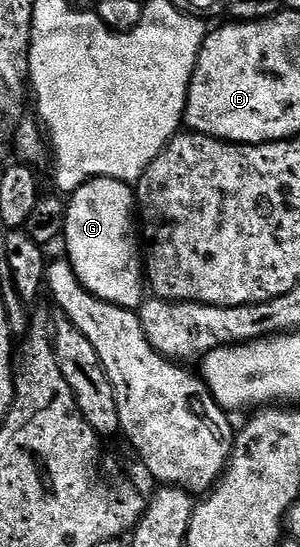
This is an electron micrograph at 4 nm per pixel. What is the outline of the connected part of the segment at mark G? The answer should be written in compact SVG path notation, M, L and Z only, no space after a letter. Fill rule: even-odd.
M93 178L90 182L84 182L76 192L68 195L67 205L65 207L65 233L63 235L63 243L65 242L66 251L64 250L64 253L68 257L71 268L75 268L75 276L79 276L79 284L83 284L83 288L87 288L87 292L99 296L99 300L107 300L119 308L127 308L128 310L137 310L147 298L147 279L143 265L143 250L139 245L139 222L135 217L137 213L137 196L134 187L128 182L120 182L114 178Z

